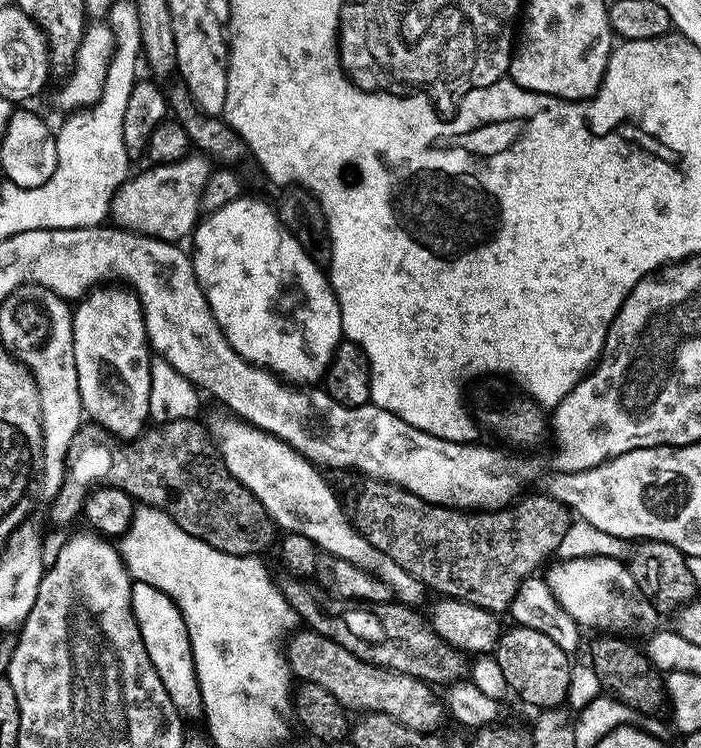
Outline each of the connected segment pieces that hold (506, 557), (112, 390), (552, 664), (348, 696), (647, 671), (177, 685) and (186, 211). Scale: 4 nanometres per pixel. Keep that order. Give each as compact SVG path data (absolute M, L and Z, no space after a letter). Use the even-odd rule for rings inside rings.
M364 478L359 482L361 484L353 490L352 497L346 500L346 515L358 534L362 534L370 546L378 550L385 548L386 552L390 552L390 558L394 558L394 562L398 562L406 574L414 574L414 578L421 580L425 589L432 591L433 588L440 592L436 594L441 597L461 600L487 612L504 614L511 609L516 587L556 556L566 530L570 530L574 522L573 513L568 507L547 494L525 495L507 508L465 510L431 504L385 480Z
M97 286L75 305L72 325L74 366L78 370L78 390L85 413L109 437L120 442L136 439L150 420L152 365L140 300L124 286Z
M513 625L512 629L505 629L501 633L494 657L509 691L515 693L526 705L532 706L532 709L561 707L567 701L572 680L571 657L546 634L529 627Z
M303 629L295 631L287 639L284 653L289 668L293 675L299 680L308 683L318 684L332 694L341 704L345 711L384 713L394 718L399 724L412 728L419 728L420 731L433 731L441 712L441 703L432 698L433 690L431 685L423 680L406 674L398 673L391 669L378 667L377 664L367 663L350 654L340 643L331 642L324 635Z
M600 634L596 641L589 646L592 655L590 667L603 684L603 691L609 696L616 697L626 707L640 712L656 712L666 704L665 677L657 671L649 657L643 651L635 648L635 643L625 637L611 634Z
M136 582L132 585L132 613L138 622L146 654L150 662L154 662L154 670L158 670L158 678L162 678L162 686L166 686L170 702L174 702L174 706L185 721L191 722L196 719L199 721L204 715L204 703L198 686L186 622L178 606L162 590Z
M189 154L173 164L152 164L145 172L129 175L117 188L110 207L110 220L117 228L153 236L156 240L180 242L191 237L202 216L202 190L212 177L214 164L203 154Z

